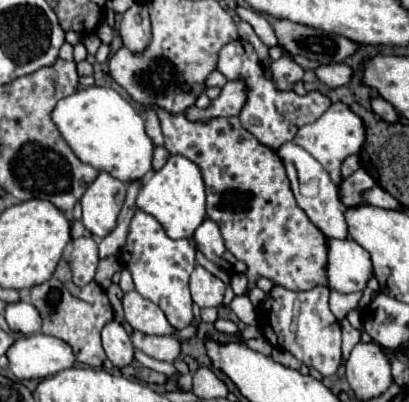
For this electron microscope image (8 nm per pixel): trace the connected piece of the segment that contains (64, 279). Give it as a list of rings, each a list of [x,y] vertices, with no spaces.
[[[65,260],[59,262],[59,266],[55,268],[53,278],[49,278],[47,282],[31,288],[29,300],[39,310],[41,318],[43,318],[43,328],[41,328],[43,334],[49,334],[49,336],[55,336],[55,338],[67,342],[73,348],[73,354],[75,354],[77,362],[81,362],[81,364],[87,364],[91,368],[105,368],[105,370],[113,368],[109,364],[103,348],[101,348],[101,338],[99,338],[101,328],[113,318],[107,296],[103,294],[103,290],[97,288],[97,290],[93,290],[91,296],[101,296],[101,302],[99,300],[85,302],[85,300],[73,296],[67,288],[71,288],[73,292],[77,290],[73,280],[71,280],[71,268],[69,268],[69,264]]]

